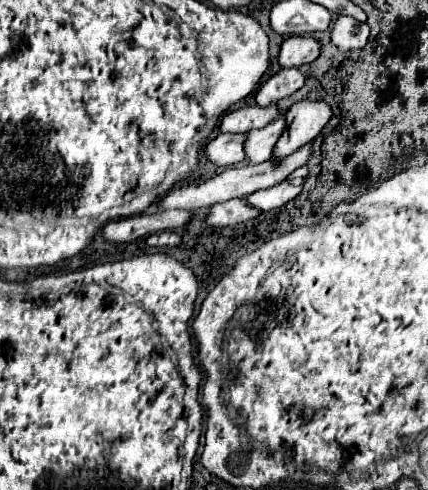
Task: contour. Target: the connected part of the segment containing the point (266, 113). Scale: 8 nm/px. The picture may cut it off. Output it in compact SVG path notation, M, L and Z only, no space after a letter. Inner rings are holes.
M248 105L248 107L232 111L230 115L224 115L218 129L220 129L220 133L242 133L242 135L246 135L250 129L266 127L276 117L278 117L276 105L270 105L270 107Z

